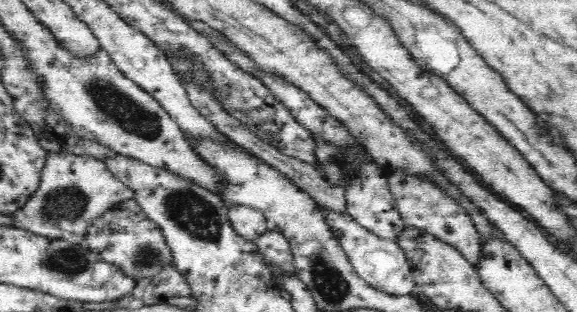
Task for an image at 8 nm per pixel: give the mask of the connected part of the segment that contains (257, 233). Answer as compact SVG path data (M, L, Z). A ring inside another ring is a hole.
M230 205L228 213L234 230L250 241L257 241L266 232L265 216L246 205Z

